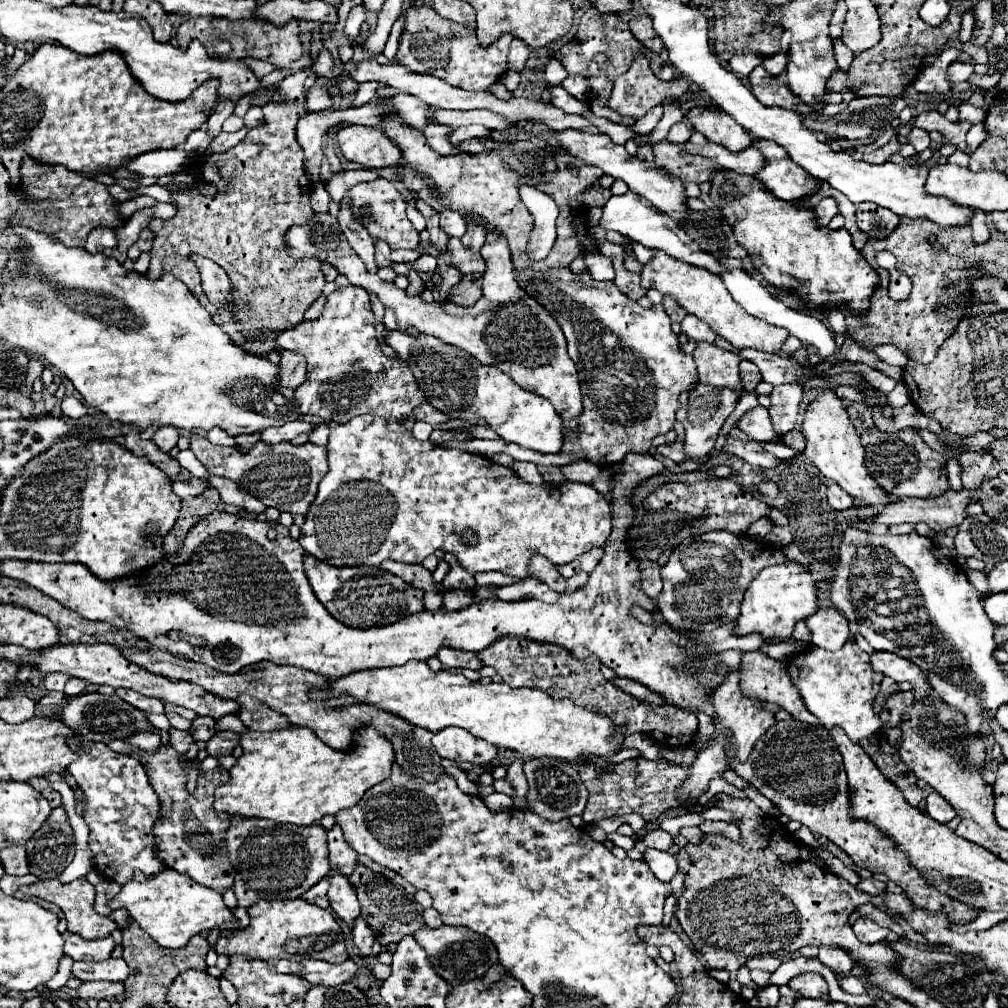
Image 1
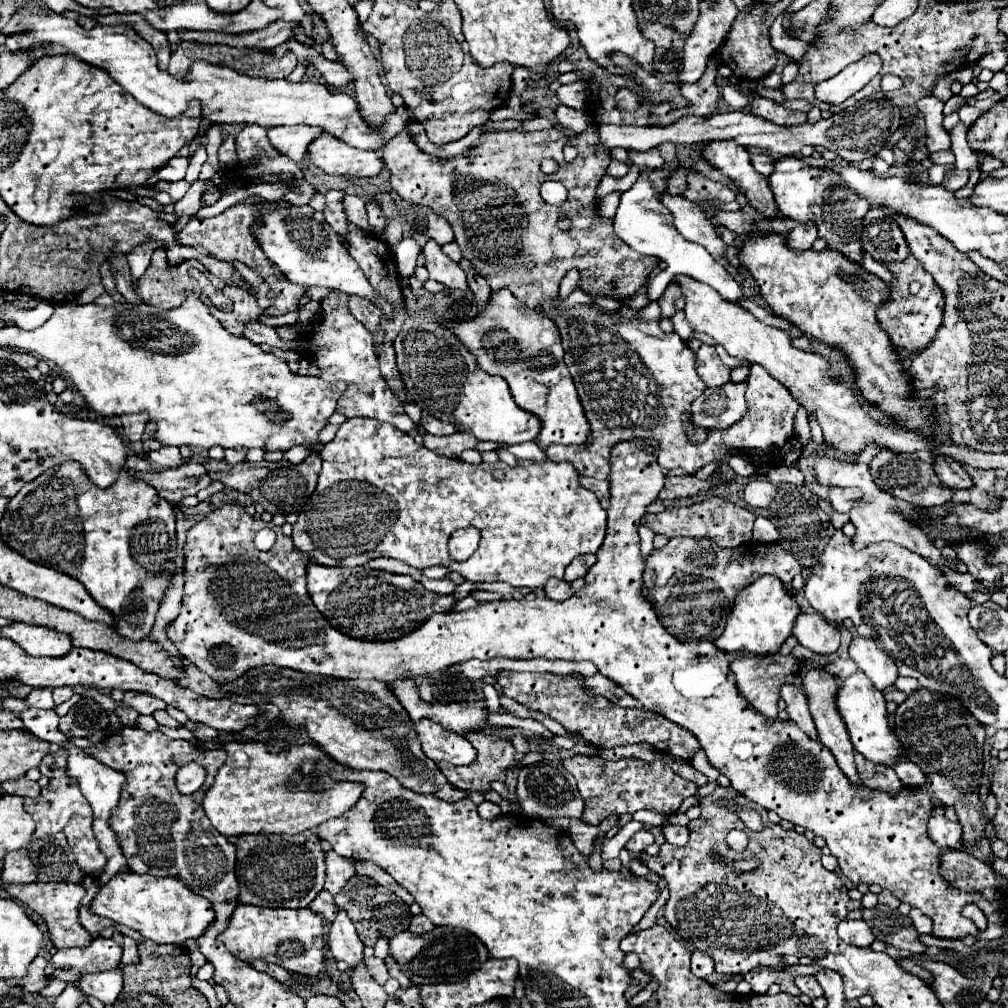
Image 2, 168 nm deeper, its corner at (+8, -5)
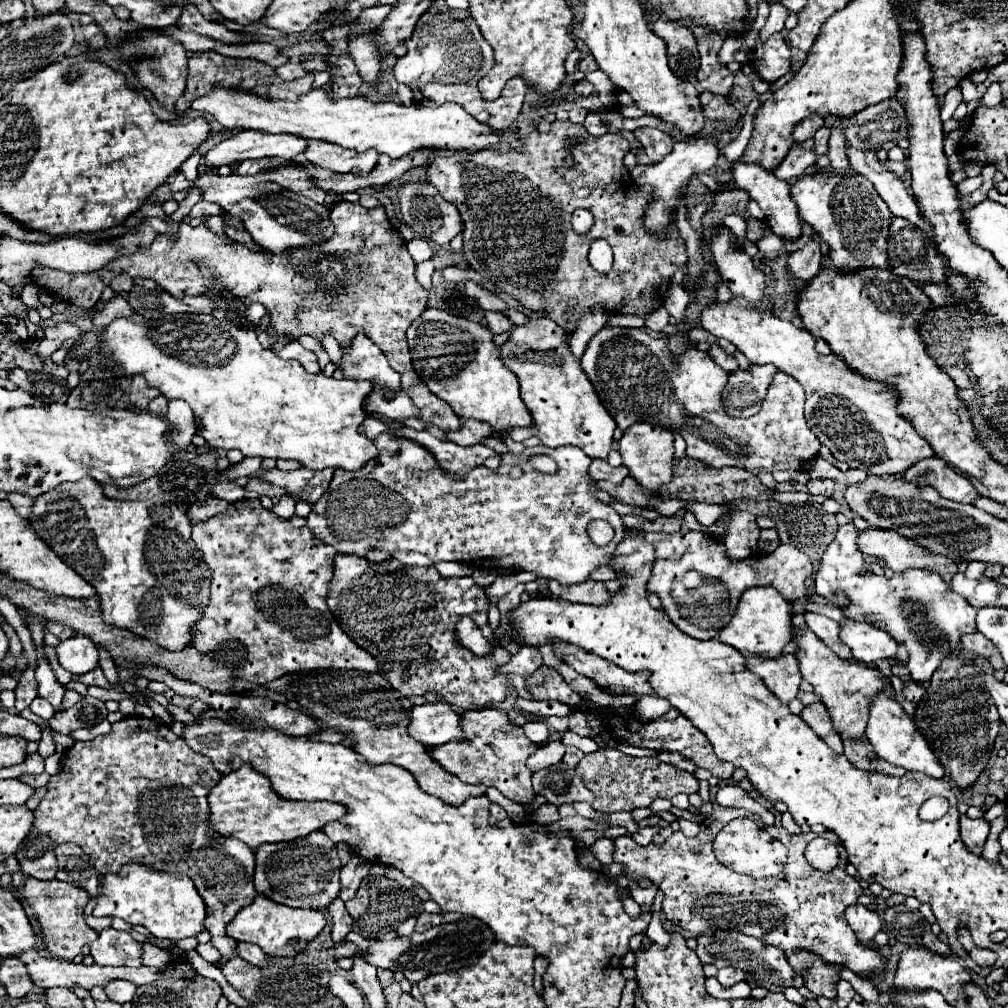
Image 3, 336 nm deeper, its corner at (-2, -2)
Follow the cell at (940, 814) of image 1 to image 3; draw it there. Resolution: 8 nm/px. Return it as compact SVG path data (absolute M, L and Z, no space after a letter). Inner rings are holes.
M961 815L959 819L959 831L961 841L973 855L981 855L985 839L989 835L989 823L985 819L971 819L967 815Z

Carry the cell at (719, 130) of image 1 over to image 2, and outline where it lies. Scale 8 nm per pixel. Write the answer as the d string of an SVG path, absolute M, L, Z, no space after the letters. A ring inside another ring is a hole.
M711 142L707 144L703 158L717 168L721 174L731 178L741 194L749 200L749 206L755 208L763 218L777 218L777 204L771 196L771 188L765 176L759 176L751 166L751 156L737 142Z

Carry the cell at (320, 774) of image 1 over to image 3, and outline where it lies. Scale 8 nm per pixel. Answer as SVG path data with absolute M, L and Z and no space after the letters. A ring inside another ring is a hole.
M243 763L241 769L221 777L221 781L209 791L209 807L213 829L223 837L241 839L253 851L261 843L279 843L305 837L311 831L323 829L323 825L337 821L347 813L347 807L341 803L283 799L273 791L271 781L255 771L249 763Z

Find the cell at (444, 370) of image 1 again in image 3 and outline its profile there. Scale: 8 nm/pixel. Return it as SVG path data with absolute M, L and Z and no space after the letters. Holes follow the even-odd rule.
M427 307L409 327L407 331L407 339L409 339L409 351L411 351L411 359L413 359L413 369L417 371L417 375L421 377L421 381L429 387L429 391L433 395L437 395L439 399L447 401L453 409L453 413L457 417L463 419L477 419L487 423L493 431L503 433L511 427L533 427L533 417L529 413L529 409L525 407L525 403L519 397L519 383L517 383L517 375L511 373L509 369L505 369L505 365L501 363L499 357L499 349L493 343L493 333L479 325L473 323L469 319L463 317L455 317L447 311L441 309L431 309ZM439 349L469 349L463 353L449 353L449 355L439 355Z

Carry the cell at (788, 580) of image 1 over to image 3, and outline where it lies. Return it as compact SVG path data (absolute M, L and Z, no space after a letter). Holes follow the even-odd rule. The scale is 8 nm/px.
M751 587L749 591L745 591L741 595L737 611L731 617L729 625L719 633L719 639L723 643L735 647L737 651L741 651L741 655L745 659L749 659L753 655L777 657L777 655L781 655L783 647L789 641L793 641L791 617L793 617L791 601L783 599L781 593L777 593L777 589L773 589L773 587Z

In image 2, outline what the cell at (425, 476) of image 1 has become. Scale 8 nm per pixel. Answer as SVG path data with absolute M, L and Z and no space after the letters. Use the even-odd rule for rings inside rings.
M349 418L345 424L341 424L337 436L333 442L325 444L323 450L319 452L323 458L323 468L319 474L319 484L315 488L315 492L311 494L309 502L303 506L299 520L293 526L293 542L301 552L307 552L311 556L313 562L323 564L323 566L363 566L373 558L379 556L387 556L387 558L395 558L401 562L407 562L413 568L425 570L429 566L447 566L449 570L457 570L461 572L469 582L475 584L483 584L483 582L509 582L513 586L527 586L527 588L543 588L547 584L547 578L555 576L555 578L563 578L565 568L571 564L571 560L579 554L587 554L587 552L597 552L603 538L605 538L605 528L607 528L607 512L601 508L599 500L595 498L595 494L591 494L587 488L583 488L579 484L579 472L571 462L553 462L549 458L545 458L543 462L533 462L533 460L517 460L517 466L511 468L505 462L497 462L497 464L485 464L481 462L479 466L467 464L461 458L445 458L439 456L431 450L427 450L423 444L417 444L409 434L399 432L395 426L379 422L379 420L371 420L371 418ZM493 468L501 468L505 472L505 480L495 480L493 478ZM459 528L477 528L481 532L481 540L479 540L479 548L475 550L475 554L465 560L465 562L455 562L449 556L449 548L447 542L453 536L455 530Z

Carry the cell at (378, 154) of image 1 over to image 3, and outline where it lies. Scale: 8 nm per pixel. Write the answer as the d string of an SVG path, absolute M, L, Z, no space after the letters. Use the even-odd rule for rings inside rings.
M311 139L305 149L307 161L313 165L319 165L323 169L335 171L335 173L353 173L353 175L369 175L379 159L379 153L369 149L363 153L357 153L353 149L345 149L341 145Z

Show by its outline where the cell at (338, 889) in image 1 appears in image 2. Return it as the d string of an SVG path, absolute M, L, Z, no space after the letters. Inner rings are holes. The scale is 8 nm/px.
M339 910L335 922L331 924L329 932L329 950L335 960L345 960L349 968L363 962L363 942L359 940L353 922L349 920L347 912Z

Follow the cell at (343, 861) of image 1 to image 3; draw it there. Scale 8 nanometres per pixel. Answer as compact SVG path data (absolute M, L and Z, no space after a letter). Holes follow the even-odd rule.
M351 857L351 861L347 865L341 867L341 891L339 897L343 901L351 899L355 895L355 891L359 889L359 883L363 881L363 877L369 875L371 863L359 857Z

